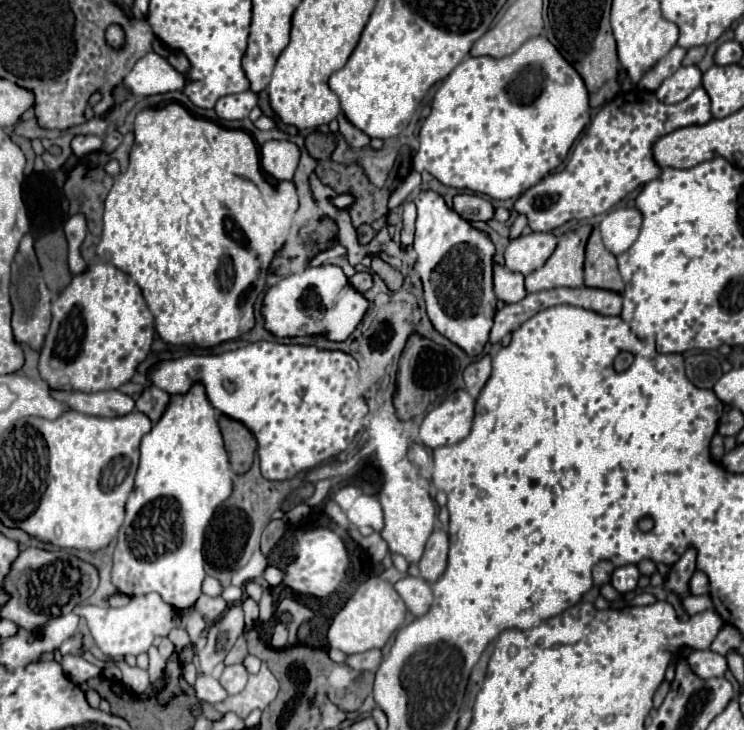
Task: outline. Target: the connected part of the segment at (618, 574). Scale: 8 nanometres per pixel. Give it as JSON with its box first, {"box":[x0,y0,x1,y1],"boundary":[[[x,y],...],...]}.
{"box":[610,565,640,593],"boundary":[[[624,565],[624,567],[614,569],[610,583],[618,593],[630,593],[636,589],[638,577],[640,577],[640,571],[636,565]]]}

